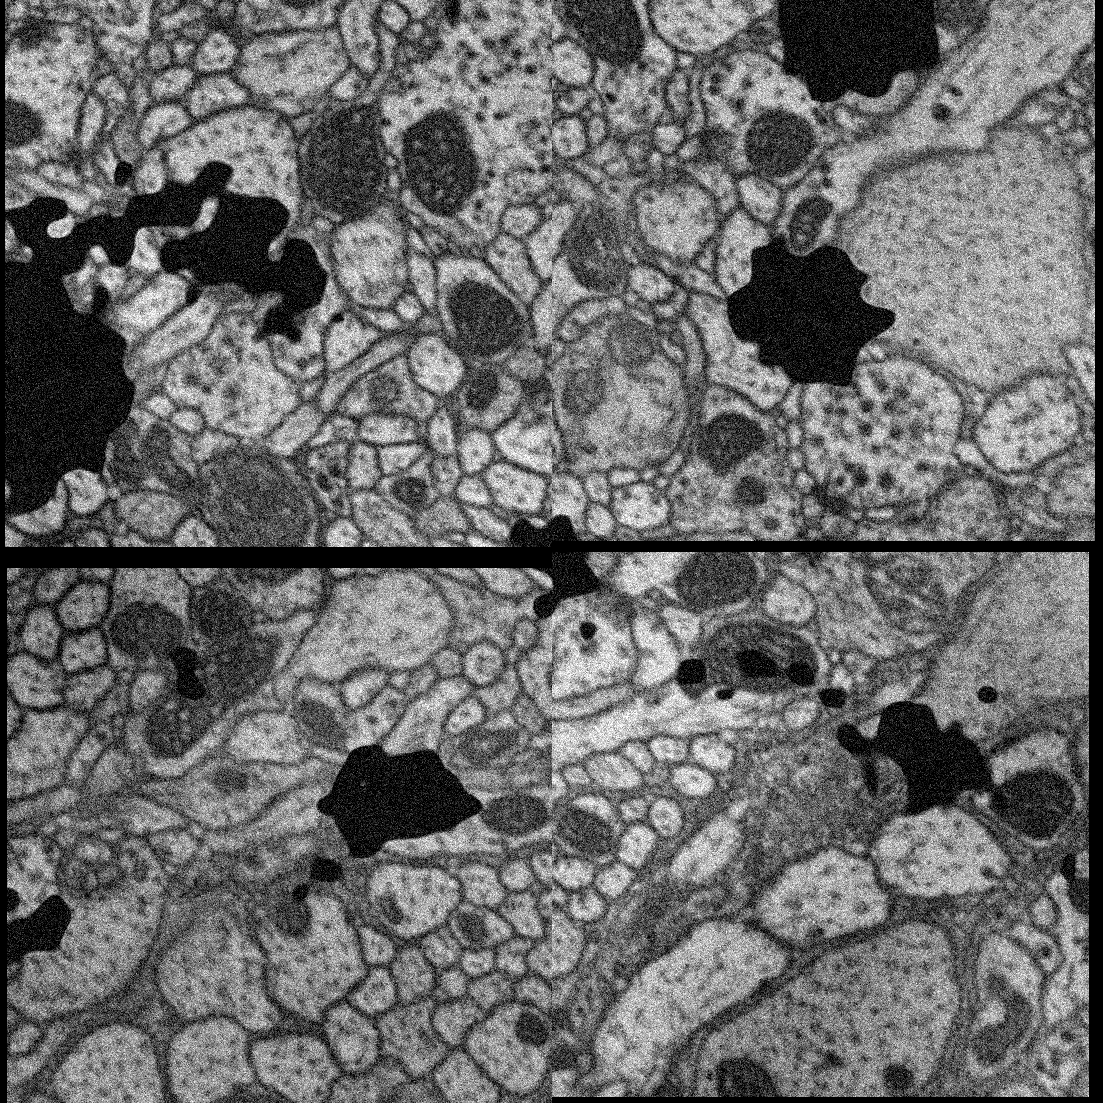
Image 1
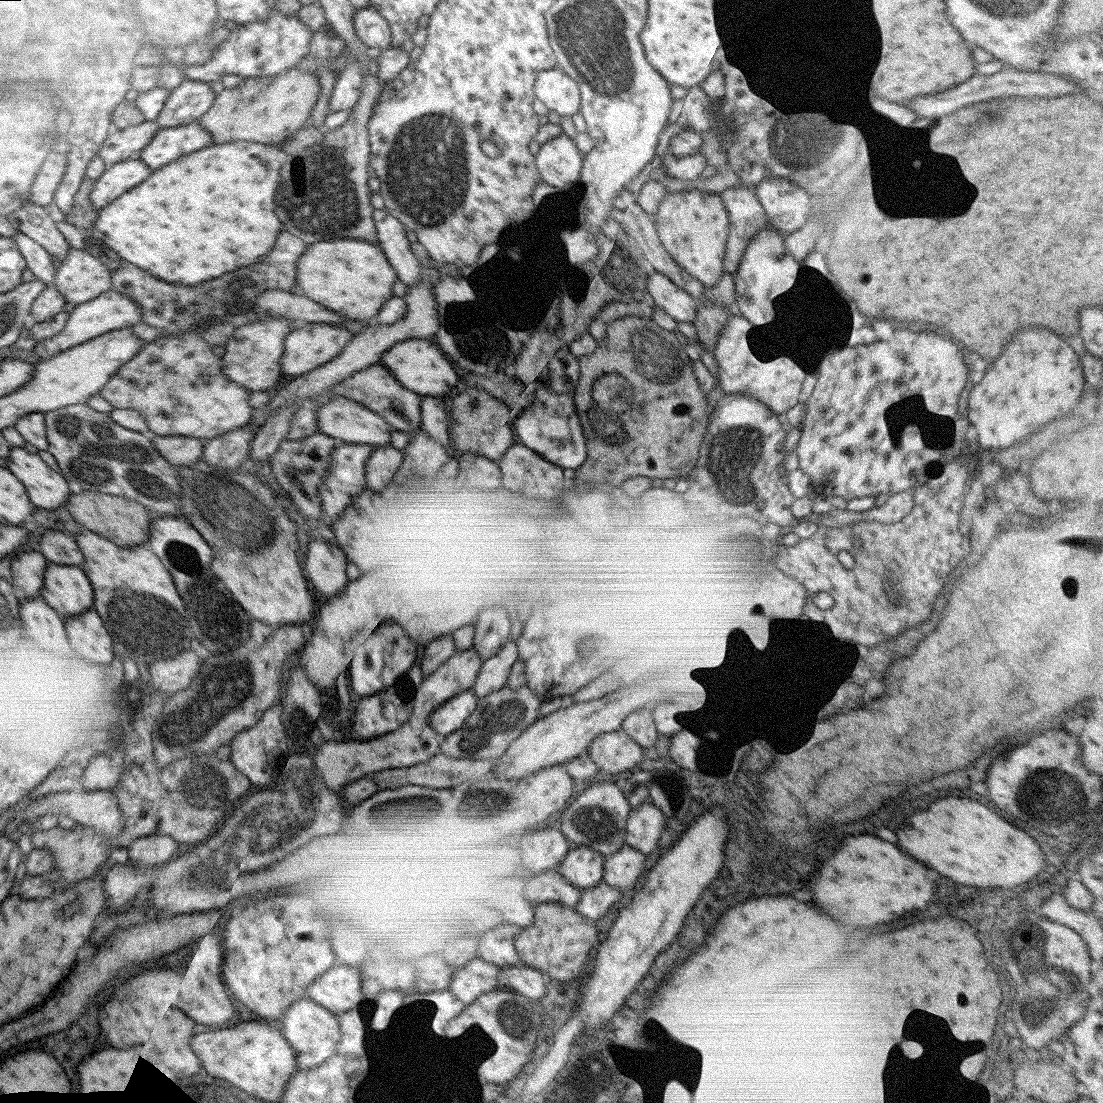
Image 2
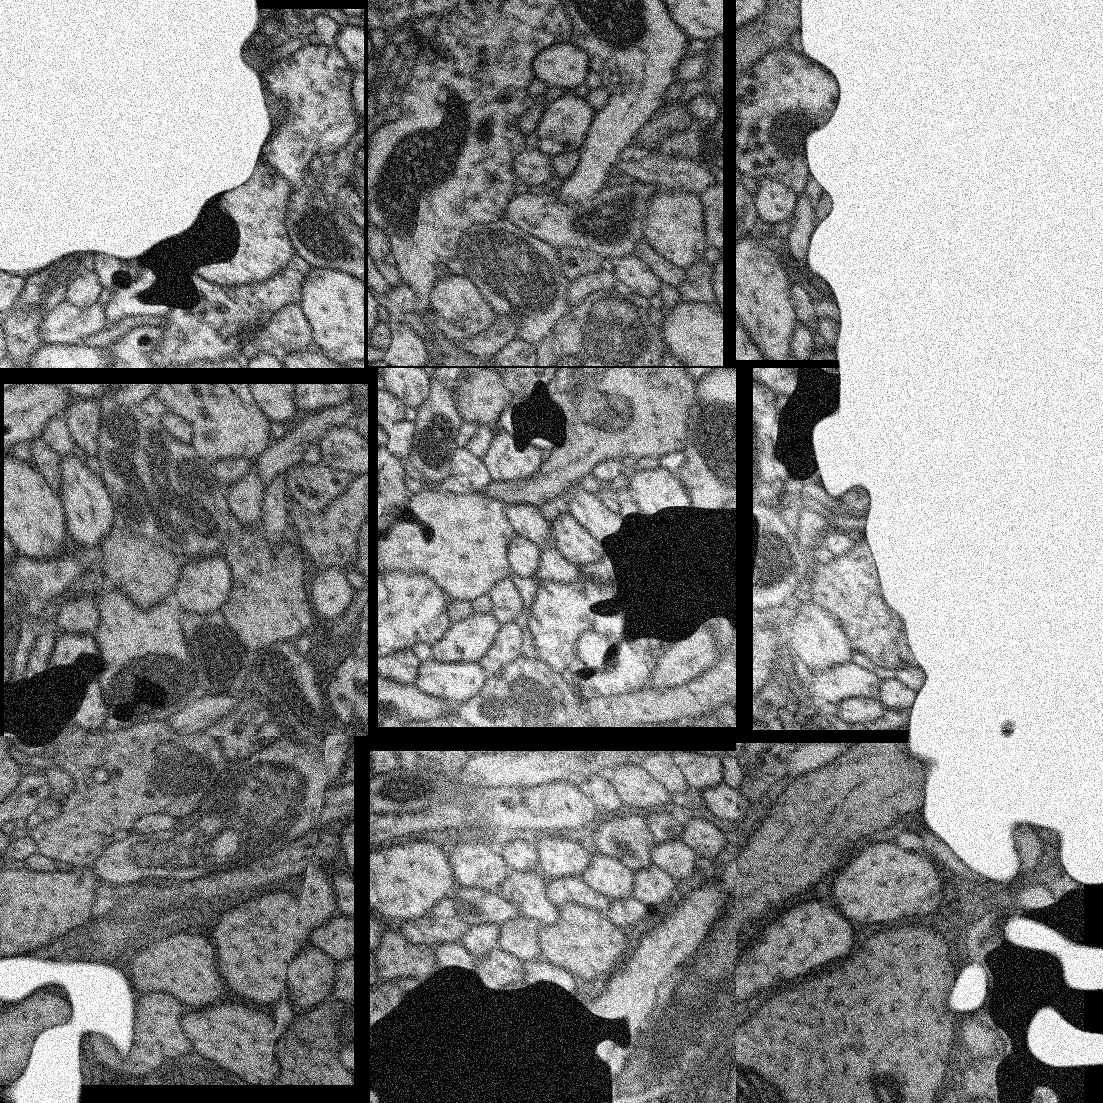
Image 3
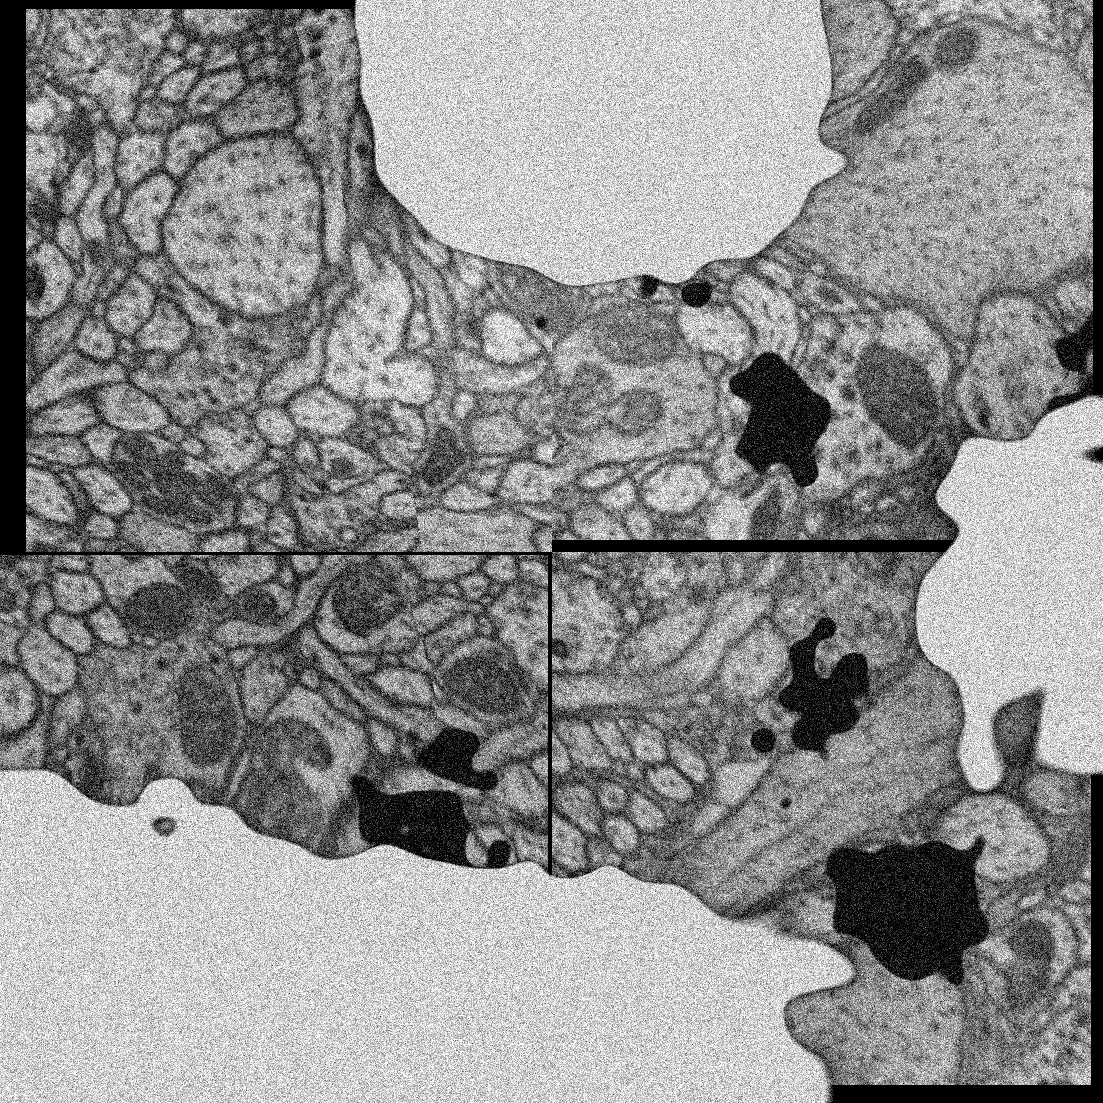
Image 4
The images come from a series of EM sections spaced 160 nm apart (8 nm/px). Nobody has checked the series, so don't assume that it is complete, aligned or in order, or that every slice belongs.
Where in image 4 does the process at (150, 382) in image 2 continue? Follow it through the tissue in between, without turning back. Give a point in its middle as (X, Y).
(233, 442)

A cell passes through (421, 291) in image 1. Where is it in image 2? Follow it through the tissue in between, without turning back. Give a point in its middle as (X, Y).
(396, 247)

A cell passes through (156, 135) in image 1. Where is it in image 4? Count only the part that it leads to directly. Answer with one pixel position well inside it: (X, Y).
(146, 206)

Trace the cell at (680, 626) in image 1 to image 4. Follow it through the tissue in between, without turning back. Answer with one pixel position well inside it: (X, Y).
(662, 577)

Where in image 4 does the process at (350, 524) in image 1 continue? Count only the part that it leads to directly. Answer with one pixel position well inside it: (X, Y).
(304, 561)

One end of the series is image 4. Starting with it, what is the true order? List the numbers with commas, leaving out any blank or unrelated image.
4, 3, 2, 1

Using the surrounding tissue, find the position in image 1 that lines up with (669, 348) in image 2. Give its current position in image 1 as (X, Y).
(647, 334)

